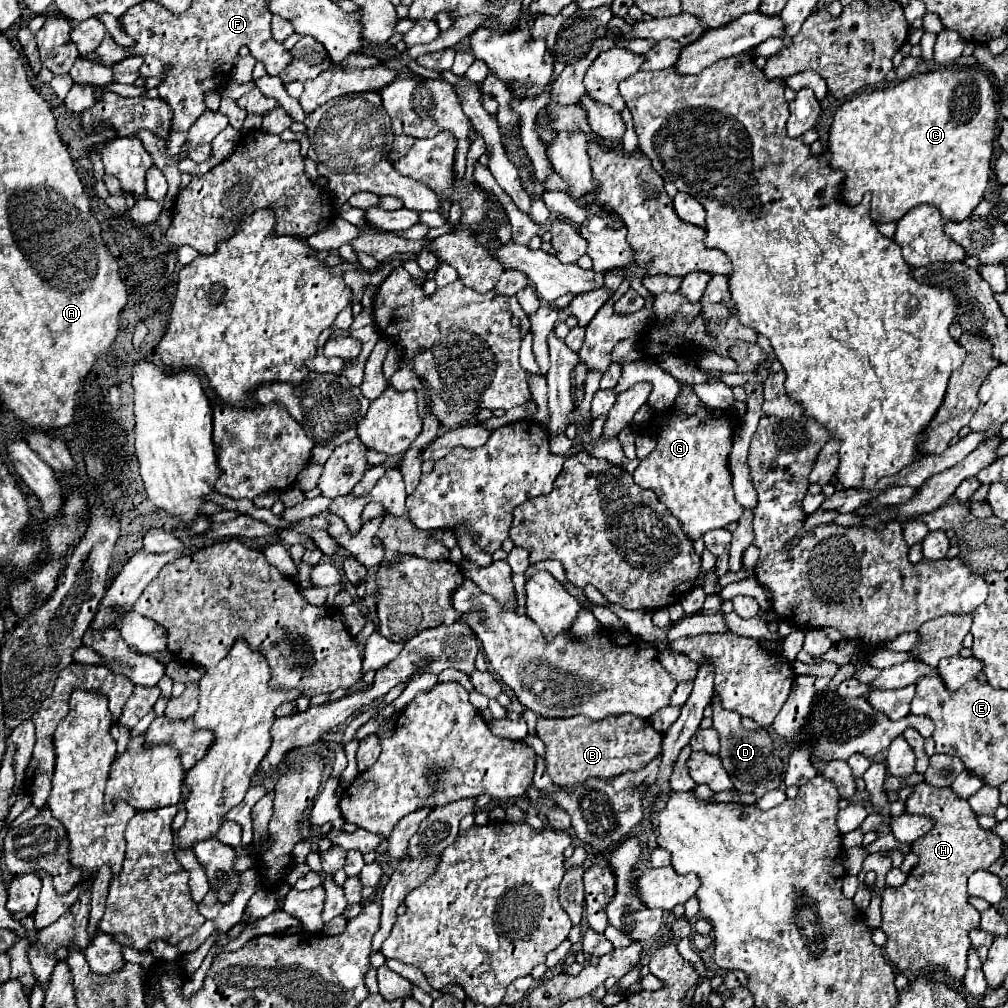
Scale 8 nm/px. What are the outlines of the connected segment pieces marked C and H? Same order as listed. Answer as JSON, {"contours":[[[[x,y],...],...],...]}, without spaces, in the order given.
{"contours":[[[[931,70],[925,74],[915,74],[895,86],[865,90],[847,100],[837,110],[829,132],[829,164],[833,164],[837,170],[843,170],[847,176],[841,188],[847,204],[859,204],[863,194],[873,194],[871,218],[877,224],[897,222],[919,204],[939,208],[947,220],[965,220],[983,200],[989,184],[995,128],[995,88],[983,70]]],[[[927,782],[915,786],[915,792],[907,798],[905,808],[911,814],[931,816],[935,828],[911,844],[911,852],[919,856],[919,864],[911,870],[907,882],[901,888],[885,888],[881,894],[881,930],[887,934],[885,952],[901,972],[923,972],[943,970],[951,980],[961,982],[967,970],[967,950],[971,946],[969,930],[979,928],[979,912],[967,902],[967,878],[977,870],[987,870],[1001,856],[1001,838],[991,830],[977,824],[977,816],[969,802],[959,798],[951,788],[931,788]]]]}

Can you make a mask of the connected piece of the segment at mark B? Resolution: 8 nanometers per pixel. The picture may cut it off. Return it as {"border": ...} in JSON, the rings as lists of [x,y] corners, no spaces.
{"border":[[[633,714],[607,716],[603,720],[589,720],[585,716],[539,718],[535,732],[547,748],[547,772],[559,786],[577,784],[593,776],[607,780],[625,772],[641,770],[661,750],[661,734],[649,724],[649,720]]]}

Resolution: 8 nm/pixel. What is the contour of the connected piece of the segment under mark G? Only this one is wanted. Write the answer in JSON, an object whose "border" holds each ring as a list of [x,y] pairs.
{"border":[[[701,404],[695,414],[685,414],[671,408],[665,412],[665,426],[657,430],[657,448],[633,472],[635,482],[641,488],[653,490],[673,516],[681,520],[691,540],[703,538],[713,528],[737,522],[743,512],[743,506],[733,496],[729,472],[729,452],[737,426],[739,420],[729,410],[715,410]]]}

